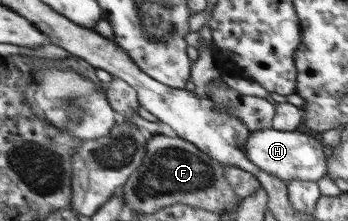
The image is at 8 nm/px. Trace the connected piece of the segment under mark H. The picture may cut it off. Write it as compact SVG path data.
M263 129L253 131L247 141L247 154L266 173L287 183L294 180L320 181L329 172L329 157L324 153L324 142L294 130Z

